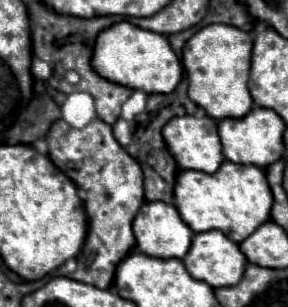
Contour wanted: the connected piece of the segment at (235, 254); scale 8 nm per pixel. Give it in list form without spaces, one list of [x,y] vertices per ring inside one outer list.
[[[222,231],[196,233],[182,261],[194,279],[210,287],[236,285],[246,267],[246,257]]]

